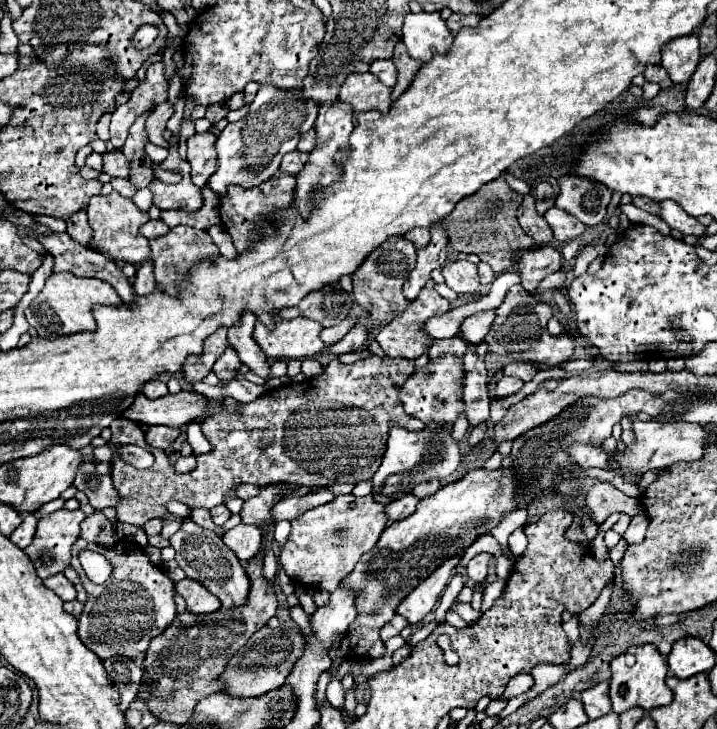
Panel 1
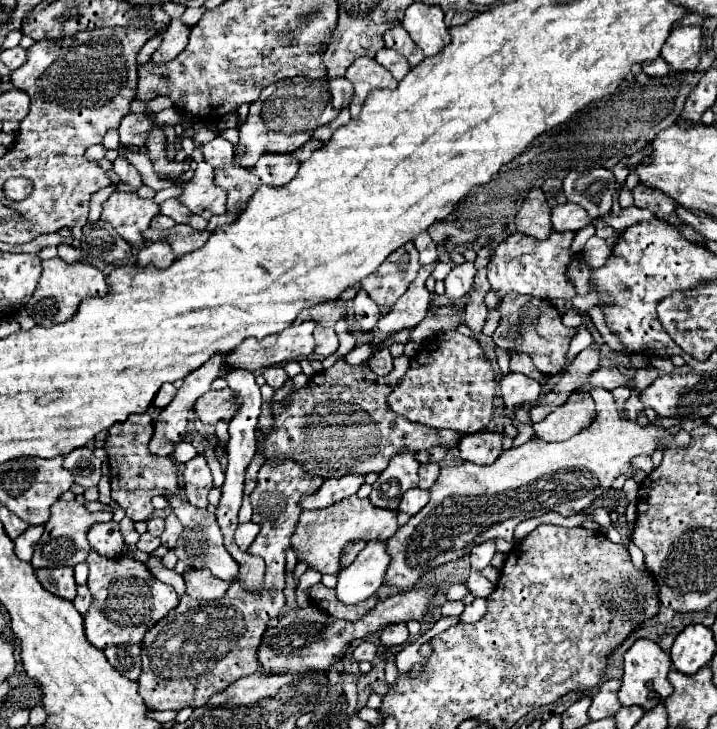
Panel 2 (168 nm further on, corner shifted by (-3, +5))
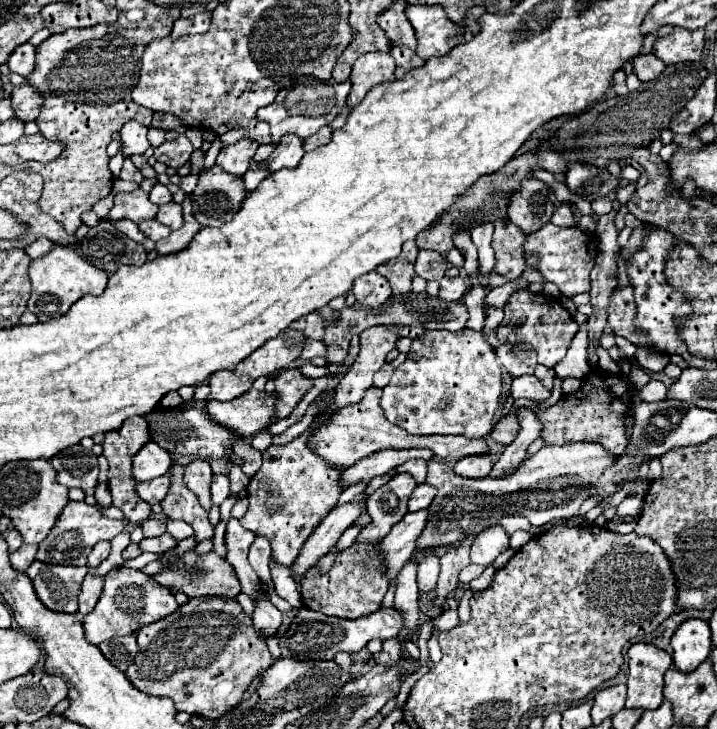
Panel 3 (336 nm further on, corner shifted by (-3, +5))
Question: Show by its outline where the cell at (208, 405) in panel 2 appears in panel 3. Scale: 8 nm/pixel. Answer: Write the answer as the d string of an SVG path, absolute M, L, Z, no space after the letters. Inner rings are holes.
M251 388L247 394L231 402L207 402L207 412L221 424L235 430L239 436L253 436L265 430L275 420L277 394Z

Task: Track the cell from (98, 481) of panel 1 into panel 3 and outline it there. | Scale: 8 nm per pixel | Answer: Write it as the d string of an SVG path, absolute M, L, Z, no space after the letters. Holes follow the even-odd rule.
M81 444L61 450L49 462L57 470L57 482L63 486L81 488L81 490L89 490L97 486L97 474L99 474L97 456L85 450Z

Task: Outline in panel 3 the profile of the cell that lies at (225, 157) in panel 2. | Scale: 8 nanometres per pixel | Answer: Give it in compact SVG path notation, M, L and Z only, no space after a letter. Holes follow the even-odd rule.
M239 140L227 148L223 148L217 156L217 164L223 166L227 172L231 174L237 174L237 176L243 176L247 170L249 170L249 162L253 160L255 152L259 148L259 142L253 142L253 140Z

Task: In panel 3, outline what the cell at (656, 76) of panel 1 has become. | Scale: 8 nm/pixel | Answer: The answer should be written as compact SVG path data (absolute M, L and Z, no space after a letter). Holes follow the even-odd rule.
M645 54L645 56L635 56L633 58L633 72L637 74L637 78L641 82L647 82L647 80L653 80L653 78L659 78L659 74L665 70L665 64L655 58L655 54Z

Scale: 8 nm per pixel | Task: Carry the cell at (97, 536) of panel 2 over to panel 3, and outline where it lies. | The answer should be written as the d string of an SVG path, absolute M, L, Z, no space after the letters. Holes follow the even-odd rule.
M99 542L99 544L95 546L95 550L89 554L87 566L89 566L89 568L97 568L97 566L109 556L109 548L111 548L109 542Z

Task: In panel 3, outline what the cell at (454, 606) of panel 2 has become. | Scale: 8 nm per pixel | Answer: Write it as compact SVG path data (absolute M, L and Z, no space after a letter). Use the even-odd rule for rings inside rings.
M445 610L441 616L437 616L435 618L435 628L439 630L439 632L443 632L443 630L451 630L451 628L455 628L457 624L459 624L459 618L457 618L457 610Z

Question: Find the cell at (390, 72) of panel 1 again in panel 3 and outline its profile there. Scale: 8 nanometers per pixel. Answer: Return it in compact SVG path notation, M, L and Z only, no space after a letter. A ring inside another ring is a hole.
M393 46L391 48L391 56L397 62L397 68L395 68L395 76L397 78L403 78L409 70L413 70L413 68L417 68L417 66L421 66L425 62L413 50L409 50L407 46Z

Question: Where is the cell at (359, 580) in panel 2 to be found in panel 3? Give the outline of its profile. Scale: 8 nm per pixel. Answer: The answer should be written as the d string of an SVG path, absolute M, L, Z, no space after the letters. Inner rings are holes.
M417 510L417 512L409 512L403 522L399 522L395 528L391 528L391 532L387 534L387 538L381 540L381 554L387 566L387 576L391 580L391 586L386 593L386 598L389 602L386 607L394 606L394 593L395 593L395 574L399 572L399 566L403 566L403 562L407 562L415 550L415 542L421 536L425 524L427 524L427 516L429 510Z

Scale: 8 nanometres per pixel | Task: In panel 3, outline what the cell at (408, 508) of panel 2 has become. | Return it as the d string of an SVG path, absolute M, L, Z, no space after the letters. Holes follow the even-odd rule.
M419 484L417 488L415 488L415 492L413 492L413 496L411 496L411 500L409 500L409 510L421 510L421 508L427 508L431 502L433 502L433 498L435 498L435 488L431 486L431 484Z

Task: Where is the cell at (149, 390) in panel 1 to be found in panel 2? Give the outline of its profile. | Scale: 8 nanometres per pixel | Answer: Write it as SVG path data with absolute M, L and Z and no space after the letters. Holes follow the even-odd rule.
M167 382L167 384L163 384L163 386L159 388L159 392L157 392L155 400L153 400L153 406L157 406L157 408L167 406L167 404L173 400L175 392L177 392L177 388L175 388L173 384L169 384L169 382Z

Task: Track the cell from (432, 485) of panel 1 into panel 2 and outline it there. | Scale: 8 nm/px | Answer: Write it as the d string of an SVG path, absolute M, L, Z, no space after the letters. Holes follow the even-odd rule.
M427 462L427 464L423 464L421 466L421 470L419 470L419 488L423 488L423 490L429 490L435 482L437 482L437 476L439 476L439 464L431 464L431 462Z

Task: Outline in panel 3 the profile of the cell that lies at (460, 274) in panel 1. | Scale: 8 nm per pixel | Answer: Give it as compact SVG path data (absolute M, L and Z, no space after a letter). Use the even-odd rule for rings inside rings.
M445 276L443 280L439 280L439 298L447 300L447 302L453 302L453 300L457 302L465 296L467 288L469 288L469 284L463 276L457 276L457 278L447 278Z

